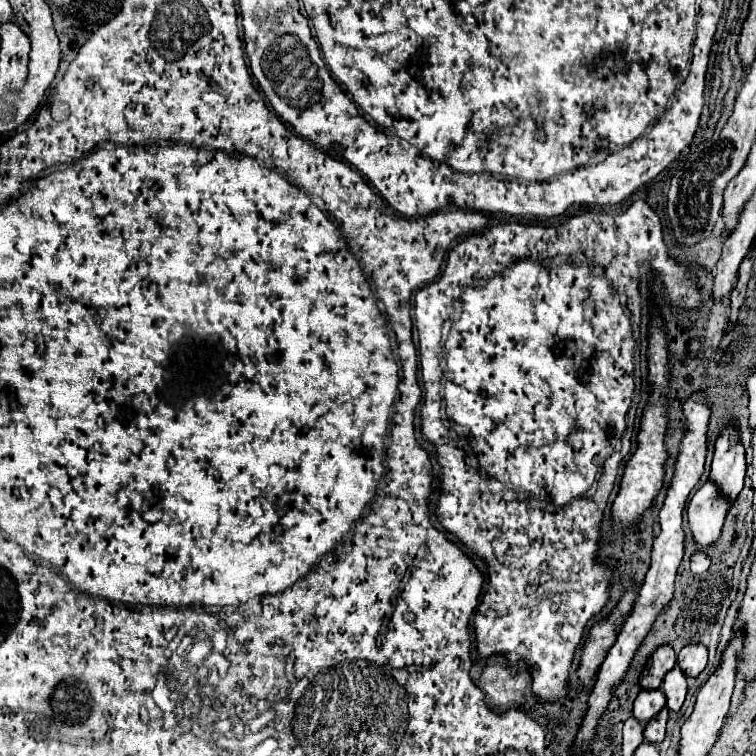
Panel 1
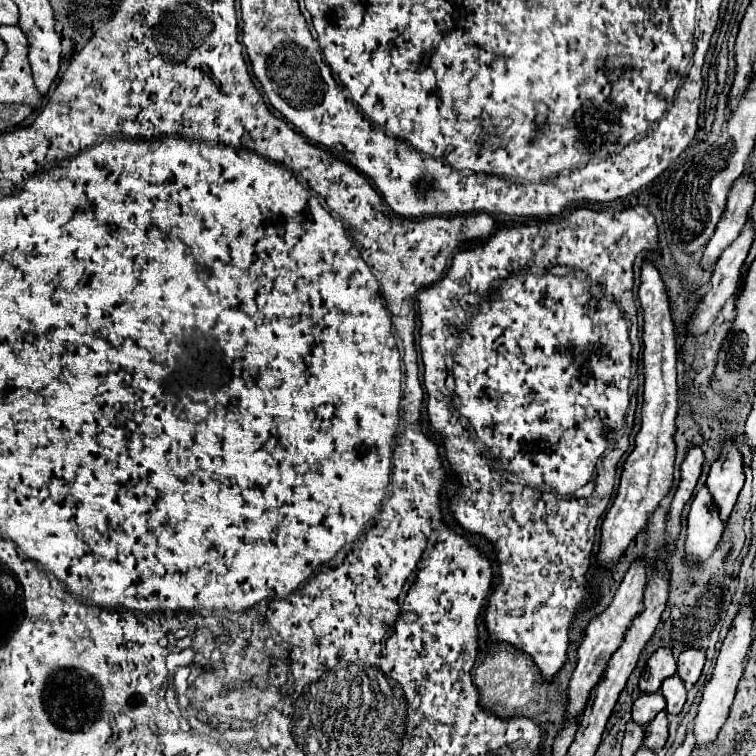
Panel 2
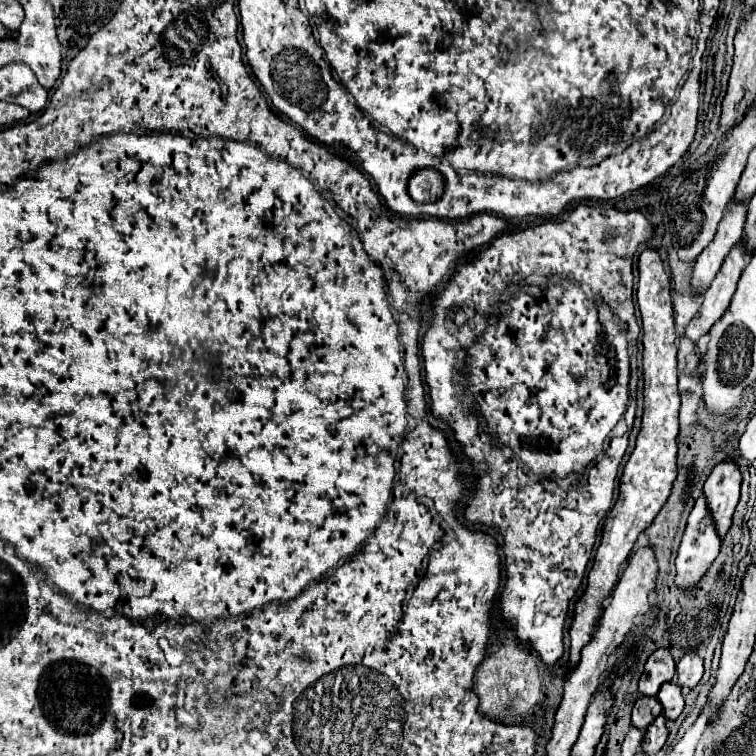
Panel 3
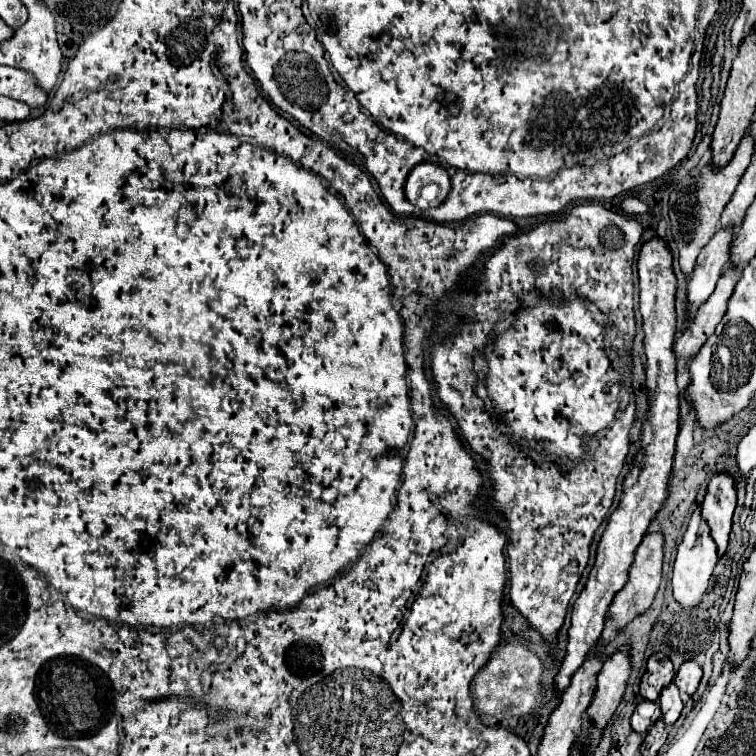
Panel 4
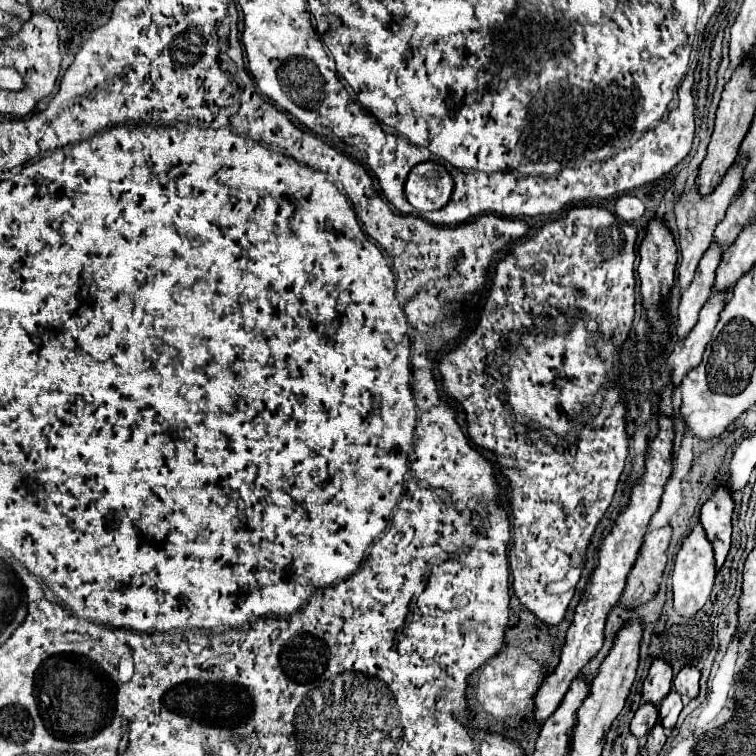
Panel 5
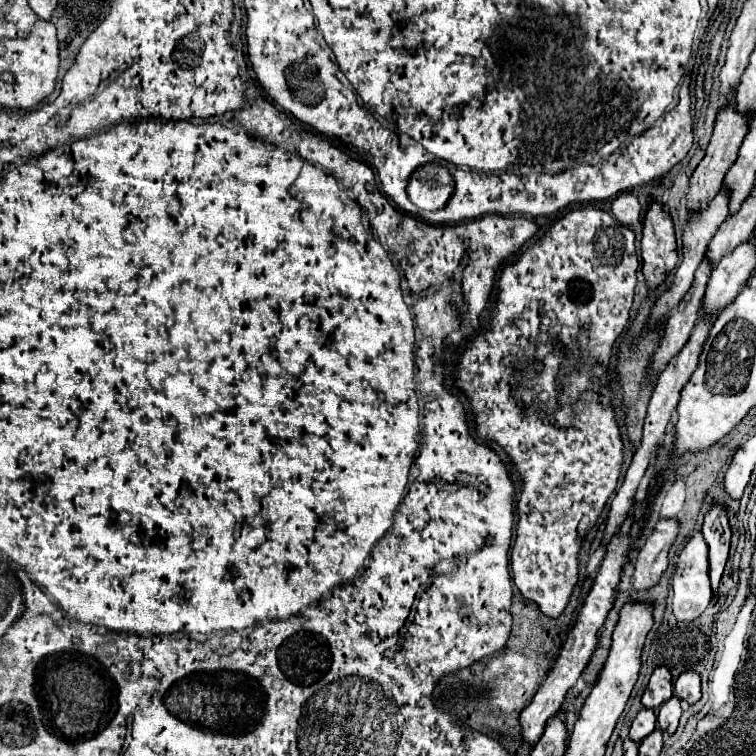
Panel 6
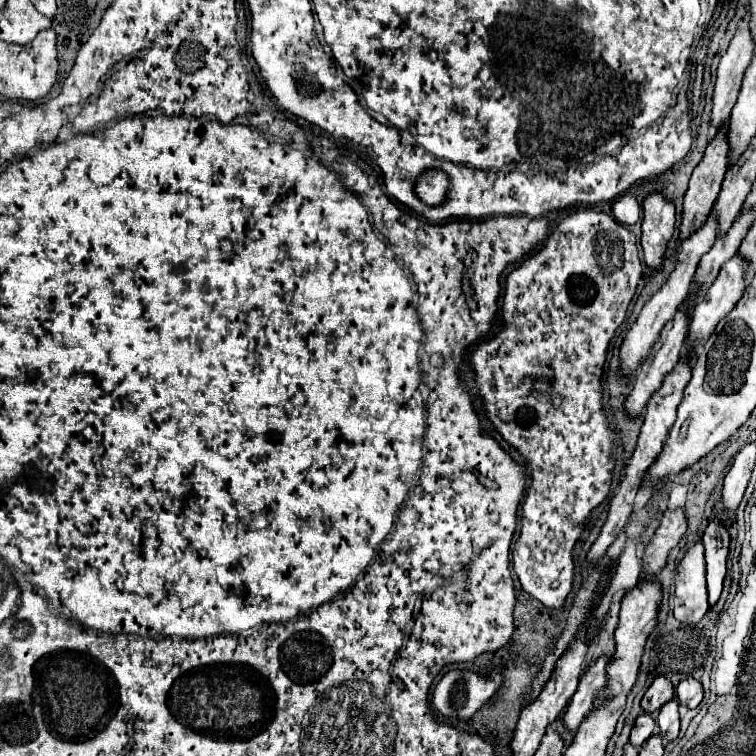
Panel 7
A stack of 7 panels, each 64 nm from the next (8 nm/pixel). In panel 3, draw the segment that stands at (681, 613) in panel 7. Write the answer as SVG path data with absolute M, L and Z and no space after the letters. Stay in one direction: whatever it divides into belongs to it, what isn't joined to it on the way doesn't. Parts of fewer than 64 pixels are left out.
M700 496L696 500L690 516L688 516L688 526L684 530L684 536L682 536L682 542L680 542L680 548L678 548L678 556L676 556L676 578L674 578L676 588L682 590L682 592L688 592L694 586L698 586L700 580L710 570L712 562L716 560L718 552L720 552L720 538L716 534L716 528L714 528L712 516L708 512L706 500L704 500L704 496Z

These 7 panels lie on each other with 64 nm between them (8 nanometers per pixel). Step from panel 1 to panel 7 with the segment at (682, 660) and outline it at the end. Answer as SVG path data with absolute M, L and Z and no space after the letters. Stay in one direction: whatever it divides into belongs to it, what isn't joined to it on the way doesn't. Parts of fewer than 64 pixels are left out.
M686 678L676 686L676 698L680 706L686 708L696 708L702 700L702 684L694 678Z

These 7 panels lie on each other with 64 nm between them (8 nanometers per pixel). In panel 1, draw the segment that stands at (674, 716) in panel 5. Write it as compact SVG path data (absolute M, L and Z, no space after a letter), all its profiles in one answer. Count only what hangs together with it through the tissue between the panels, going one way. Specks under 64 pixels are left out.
M678 666L666 674L666 678L662 682L662 692L666 694L668 710L678 712L686 698L686 678Z

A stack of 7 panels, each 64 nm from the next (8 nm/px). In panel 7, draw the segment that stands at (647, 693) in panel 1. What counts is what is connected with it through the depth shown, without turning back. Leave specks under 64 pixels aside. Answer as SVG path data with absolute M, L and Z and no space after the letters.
M640 714L640 716L636 718L634 728L632 728L630 744L636 746L636 748L640 748L640 746L654 734L654 730L656 730L656 722L654 722L654 718L652 718L650 714Z

